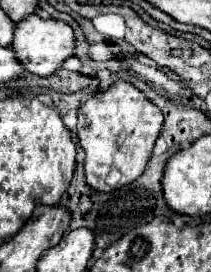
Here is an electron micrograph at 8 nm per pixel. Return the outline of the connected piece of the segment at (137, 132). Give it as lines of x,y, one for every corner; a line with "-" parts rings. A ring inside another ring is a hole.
114,82
108,90
90,96
78,110
78,138
86,152
86,184
100,192
116,190
134,182
146,168
152,148
162,130
162,112
134,84

